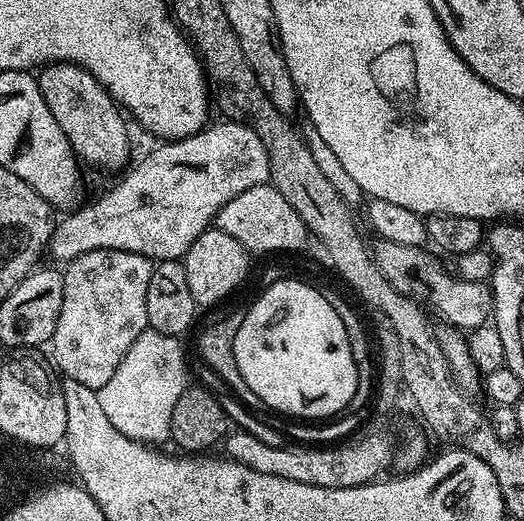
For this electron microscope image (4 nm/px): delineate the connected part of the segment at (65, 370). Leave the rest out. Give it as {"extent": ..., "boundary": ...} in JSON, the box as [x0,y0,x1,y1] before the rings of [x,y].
{"extent":[50,249,153,390],"boundary":[[[113,249],[86,251],[73,261],[67,262],[63,270],[62,311],[58,315],[58,327],[54,327],[54,335],[50,342],[52,357],[57,365],[55,368],[60,368],[64,377],[82,383],[82,387],[95,390],[109,382],[115,369],[122,363],[128,348],[148,329],[146,287],[150,287],[152,266],[153,262],[147,257]]]}

